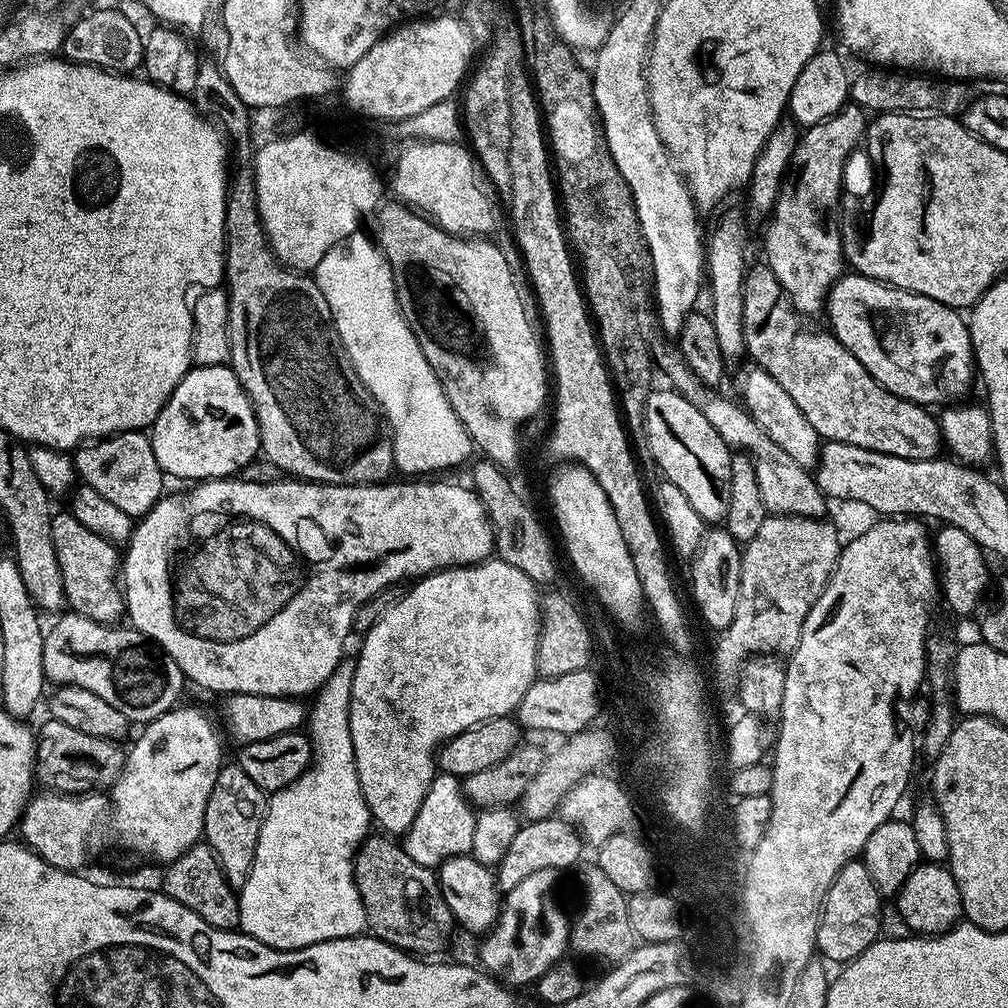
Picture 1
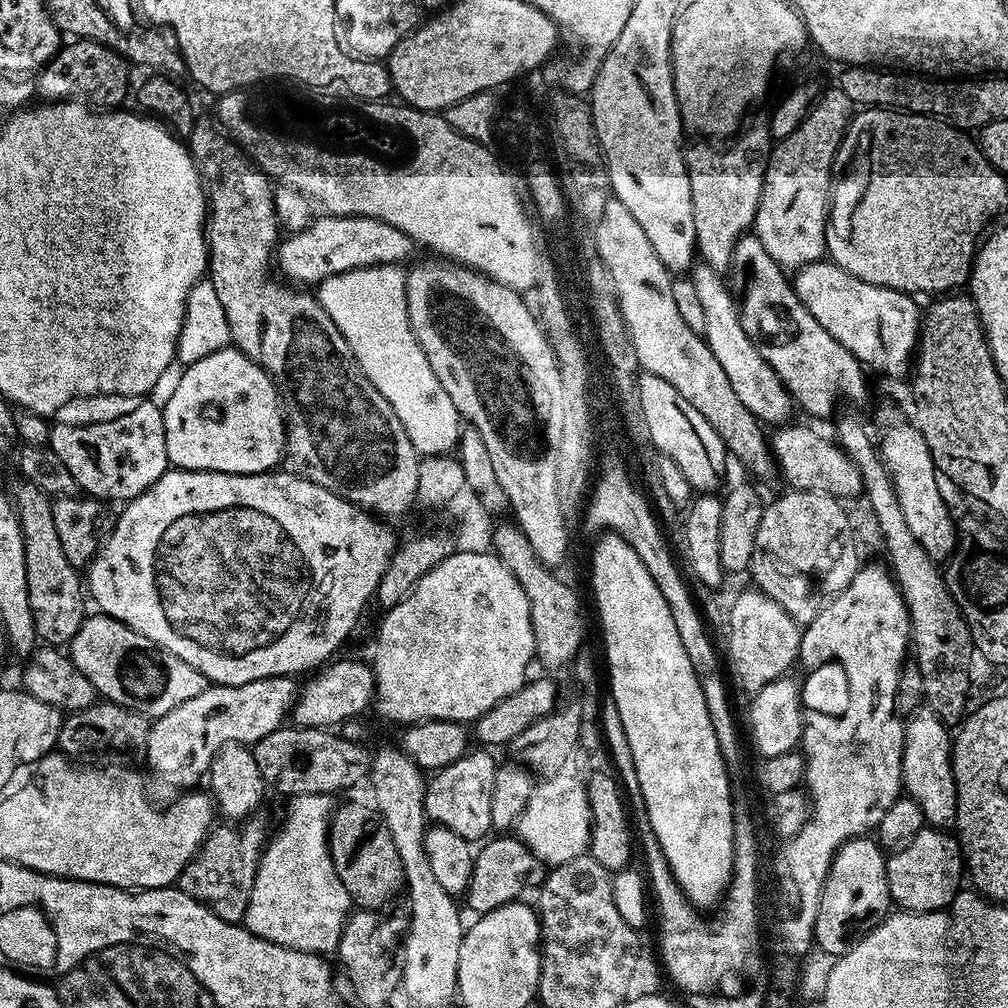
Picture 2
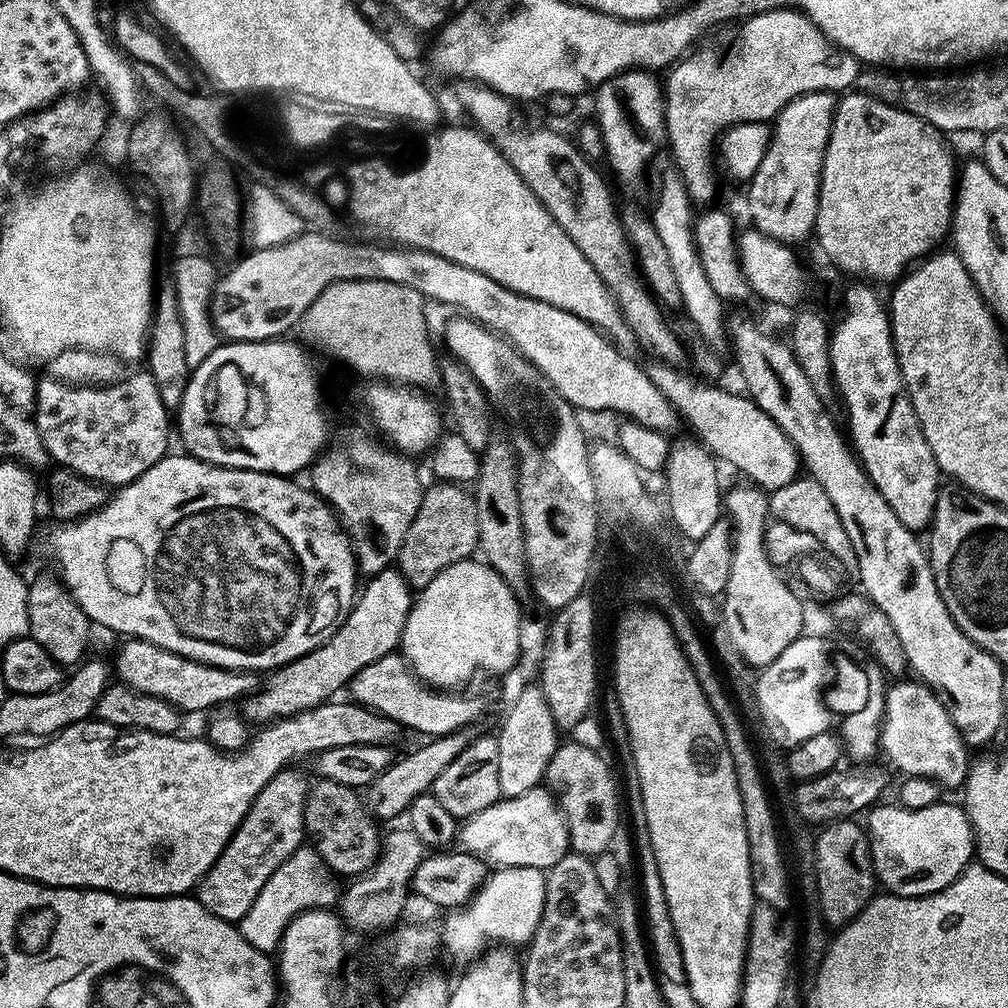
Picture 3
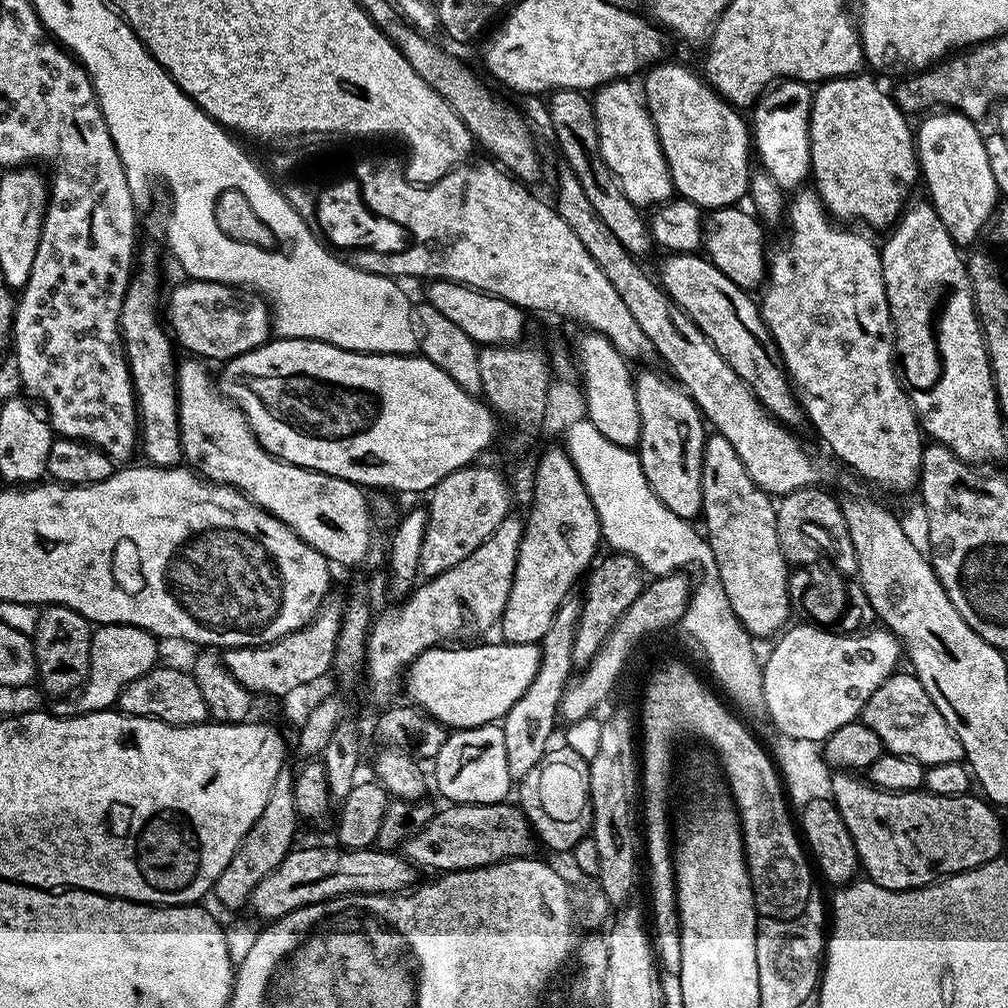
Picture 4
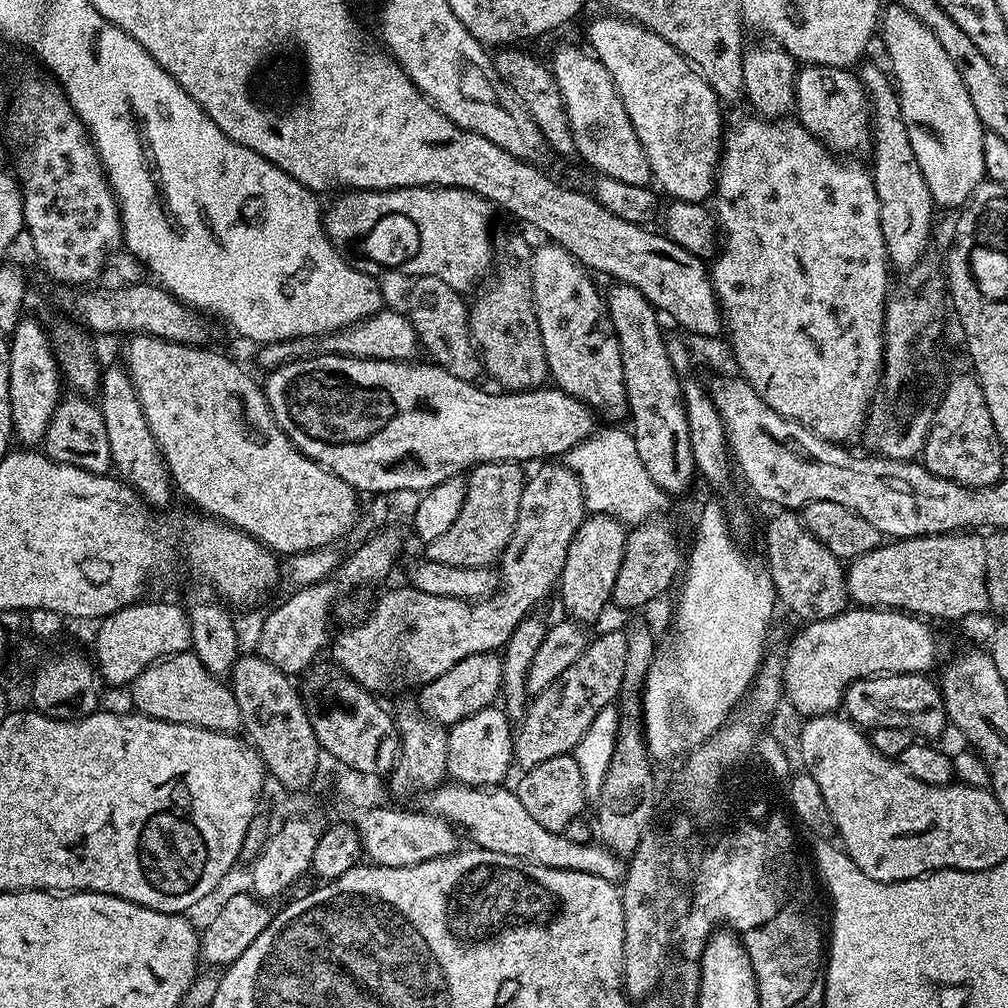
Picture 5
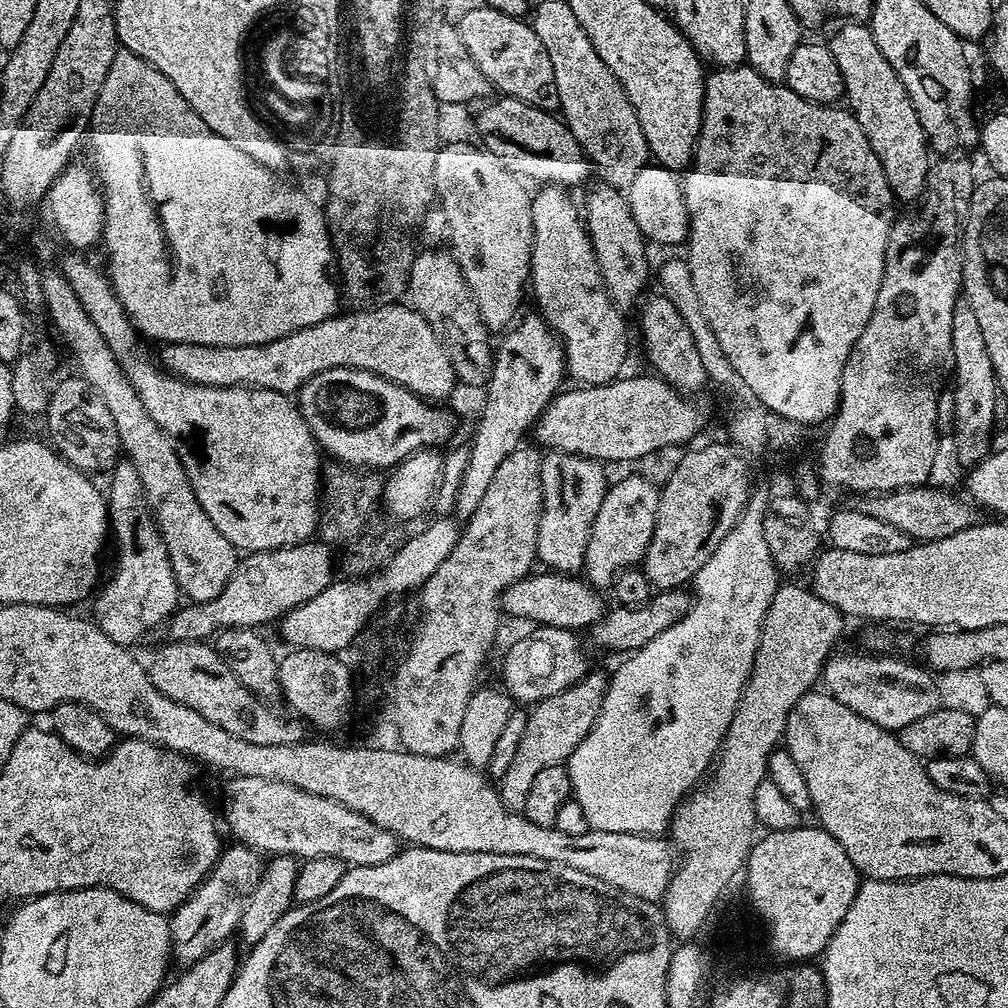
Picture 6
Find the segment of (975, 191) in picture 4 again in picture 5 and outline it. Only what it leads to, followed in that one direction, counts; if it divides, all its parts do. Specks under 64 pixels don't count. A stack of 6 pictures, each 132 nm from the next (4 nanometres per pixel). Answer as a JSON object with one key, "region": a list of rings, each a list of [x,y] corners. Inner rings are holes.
{"region":[[[895,2],[889,3],[889,8],[887,5],[882,12],[882,36],[883,32],[884,48],[888,51],[889,62],[892,63],[890,72],[898,85],[902,122],[906,122],[910,147],[914,150],[914,158],[918,158],[922,178],[926,178],[932,203],[939,207],[941,204],[944,208],[959,209],[967,204],[972,192],[986,176],[982,158],[982,142],[986,129],[974,110],[974,102],[970,102],[970,94],[966,94],[966,82],[962,82],[958,66],[950,62],[950,54],[942,50],[942,42],[938,42],[936,35],[922,21],[914,18],[910,10],[900,8]]]}

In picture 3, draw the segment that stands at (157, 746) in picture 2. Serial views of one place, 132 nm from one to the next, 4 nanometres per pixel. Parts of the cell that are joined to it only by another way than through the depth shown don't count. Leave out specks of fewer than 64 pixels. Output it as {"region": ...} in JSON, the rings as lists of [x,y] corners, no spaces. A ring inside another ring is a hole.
{"region":[[[396,566],[384,568],[367,583],[346,619],[341,620],[336,633],[322,647],[275,669],[263,687],[243,701],[242,712],[249,721],[285,720],[287,716],[331,701],[339,688],[347,689],[351,685],[354,674],[358,674],[362,666],[370,666],[370,662],[378,662],[378,658],[393,655],[400,648],[406,618],[412,609],[413,589],[408,587],[406,578]]]}

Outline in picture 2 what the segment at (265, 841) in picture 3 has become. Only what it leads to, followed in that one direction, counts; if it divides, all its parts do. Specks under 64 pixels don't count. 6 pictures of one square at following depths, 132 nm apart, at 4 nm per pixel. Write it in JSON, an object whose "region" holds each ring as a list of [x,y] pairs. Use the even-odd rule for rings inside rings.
{"region":[[[253,814],[247,820],[241,820],[235,826],[224,826],[228,828],[213,827],[208,833],[204,844],[194,854],[194,858],[182,870],[178,881],[181,892],[185,892],[190,898],[194,898],[202,906],[206,906],[218,918],[222,918],[231,924],[240,924],[244,919],[250,894],[254,890],[254,878],[258,874],[260,856],[270,839],[268,832],[268,820],[261,814]]]}

